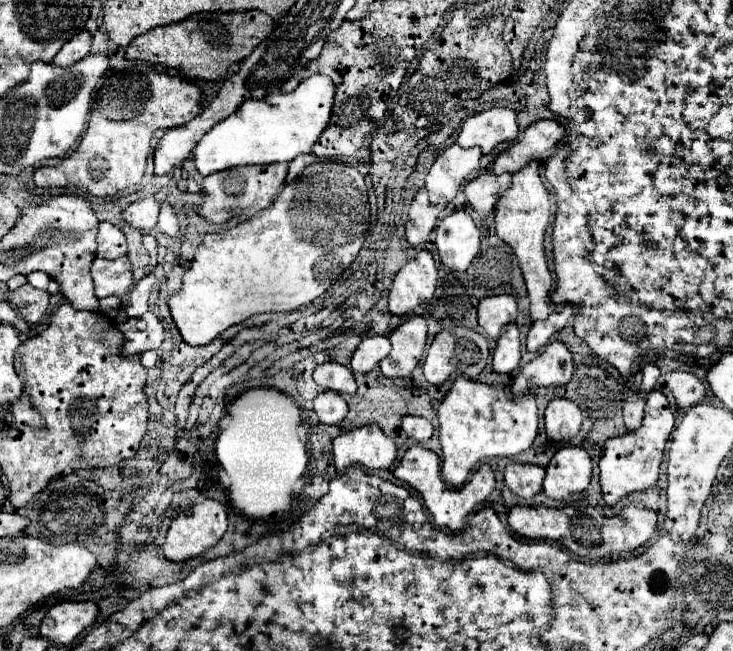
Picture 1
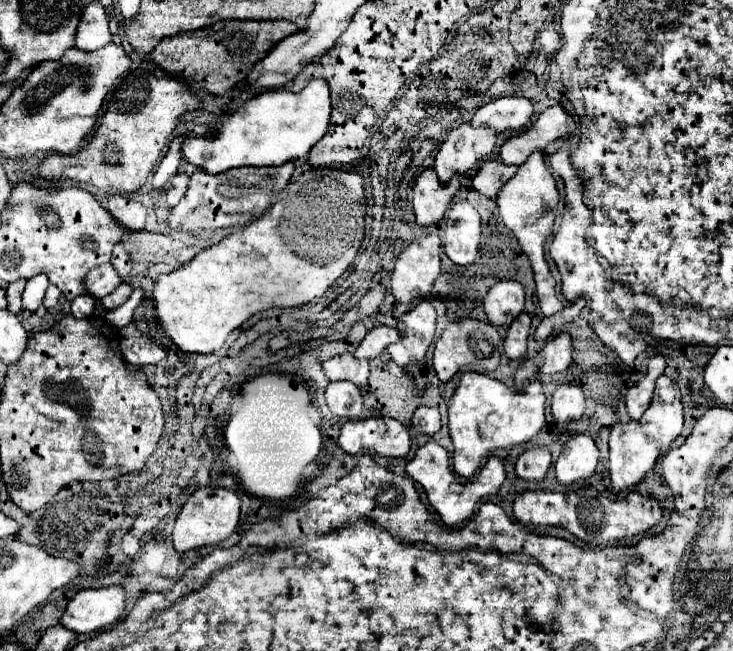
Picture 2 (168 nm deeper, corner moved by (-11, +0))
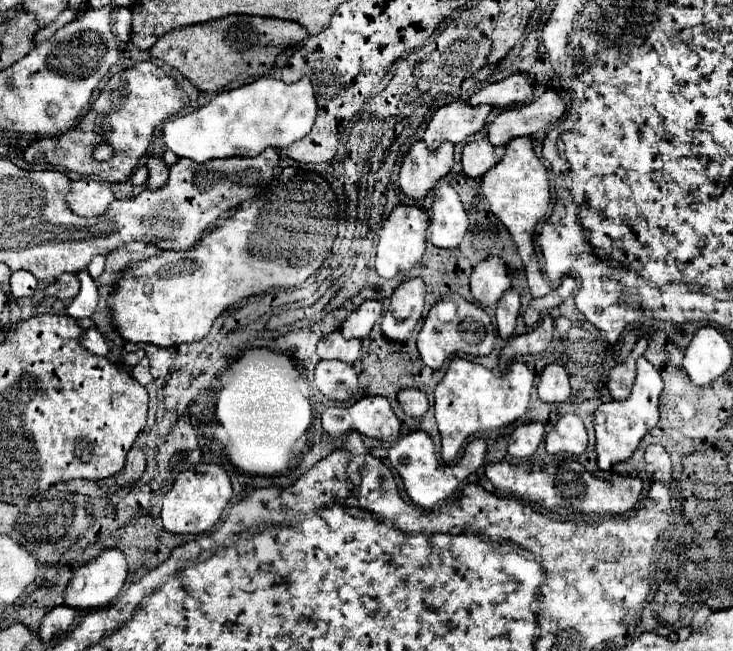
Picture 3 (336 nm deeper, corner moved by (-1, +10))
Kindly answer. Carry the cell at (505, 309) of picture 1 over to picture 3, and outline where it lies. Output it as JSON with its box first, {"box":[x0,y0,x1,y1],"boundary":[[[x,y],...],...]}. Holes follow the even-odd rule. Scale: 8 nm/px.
{"box":[470,257,510,309],"boundary":[[[486,257],[480,261],[470,275],[470,289],[474,299],[482,305],[492,309],[502,293],[510,289],[510,275],[500,257]]]}

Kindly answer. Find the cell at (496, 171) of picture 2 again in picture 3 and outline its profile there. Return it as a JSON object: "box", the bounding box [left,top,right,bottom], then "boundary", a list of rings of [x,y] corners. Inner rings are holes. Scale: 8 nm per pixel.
{"box":[462,137,504,179],"boundary":[[[486,137],[472,139],[462,149],[462,171],[466,177],[478,179],[494,167],[504,155],[504,147],[494,147]]]}

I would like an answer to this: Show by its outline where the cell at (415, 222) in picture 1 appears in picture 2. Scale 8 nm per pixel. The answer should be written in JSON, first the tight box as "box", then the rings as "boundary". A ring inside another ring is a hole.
{"box":[412,169,460,227],"boundary":[[[426,169],[414,185],[414,199],[412,199],[418,227],[438,225],[442,221],[450,201],[458,193],[458,187],[460,187],[458,175],[454,175],[448,185],[440,185],[436,171]]]}

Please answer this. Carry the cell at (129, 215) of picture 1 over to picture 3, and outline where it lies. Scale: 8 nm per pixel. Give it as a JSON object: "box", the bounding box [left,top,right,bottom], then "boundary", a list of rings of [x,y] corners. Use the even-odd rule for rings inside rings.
{"box":[66,179,114,217],"boundary":[[[92,179],[72,181],[66,197],[70,211],[82,217],[104,215],[104,211],[112,201],[114,201],[114,193],[110,191],[110,185],[104,181],[92,181]]]}

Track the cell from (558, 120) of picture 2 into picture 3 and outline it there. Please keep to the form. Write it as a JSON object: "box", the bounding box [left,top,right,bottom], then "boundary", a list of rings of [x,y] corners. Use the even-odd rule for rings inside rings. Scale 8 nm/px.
{"box":[488,91,566,145],"boundary":[[[544,91],[536,101],[502,111],[488,127],[492,145],[508,145],[522,135],[534,135],[556,123],[566,111],[566,103],[556,91]]]}

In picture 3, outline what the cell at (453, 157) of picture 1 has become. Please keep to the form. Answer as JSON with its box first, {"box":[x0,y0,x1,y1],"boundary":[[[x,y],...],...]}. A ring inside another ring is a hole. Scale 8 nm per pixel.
{"box":[424,101,490,149],"boundary":[[[454,101],[440,107],[432,115],[432,121],[424,133],[428,149],[438,149],[444,141],[452,141],[456,145],[466,141],[470,135],[476,135],[486,125],[490,111],[490,105],[472,107],[464,101]]]}

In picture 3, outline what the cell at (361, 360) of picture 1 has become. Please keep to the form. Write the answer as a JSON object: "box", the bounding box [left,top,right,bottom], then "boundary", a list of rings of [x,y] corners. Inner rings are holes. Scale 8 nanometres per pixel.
{"box":[340,299,382,339],"boundary":[[[366,299],[360,307],[356,307],[348,317],[346,321],[342,323],[340,331],[346,339],[362,339],[370,333],[372,325],[380,319],[382,315],[382,301],[376,301],[376,299]]]}

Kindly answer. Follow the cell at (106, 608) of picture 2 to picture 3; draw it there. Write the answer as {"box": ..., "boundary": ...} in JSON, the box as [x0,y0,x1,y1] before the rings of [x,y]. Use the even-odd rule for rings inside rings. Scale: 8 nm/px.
{"box":[66,549,128,611],"boundary":[[[104,549],[96,559],[88,561],[86,565],[78,567],[74,571],[74,577],[70,579],[66,587],[66,605],[84,611],[84,609],[96,609],[96,607],[106,607],[122,589],[128,573],[128,563],[122,551],[118,549]]]}

